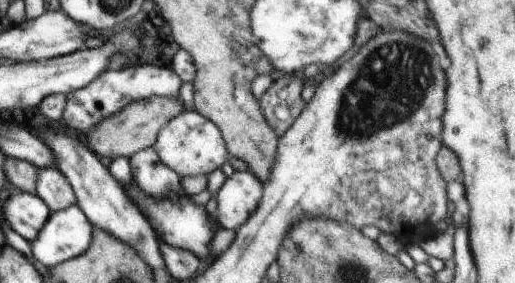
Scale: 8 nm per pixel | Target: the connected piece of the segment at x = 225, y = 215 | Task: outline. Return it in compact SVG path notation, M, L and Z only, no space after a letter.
M235 171L215 194L218 202L216 220L223 229L237 230L257 210L263 196L264 184L251 172Z

